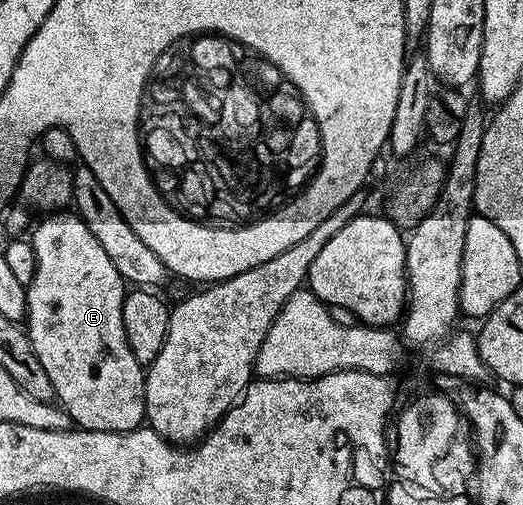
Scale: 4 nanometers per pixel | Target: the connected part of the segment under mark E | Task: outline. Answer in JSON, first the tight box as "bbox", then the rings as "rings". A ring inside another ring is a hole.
{"bbox":[26,213,145,431],"rings":[[[52,213],[40,224],[33,226],[30,231],[30,242],[32,252],[36,258],[36,276],[32,278],[32,284],[27,287],[28,310],[26,316],[26,332],[28,339],[32,343],[33,351],[42,363],[42,368],[46,369],[46,374],[53,382],[55,398],[59,406],[67,411],[71,422],[77,428],[86,431],[132,431],[135,427],[141,426],[145,422],[144,414],[144,376],[145,368],[134,357],[130,345],[126,341],[126,329],[122,325],[122,305],[126,294],[126,284],[118,269],[114,269],[114,261],[106,257],[106,249],[98,245],[98,237],[86,229],[86,225],[80,220],[80,216],[75,213]]]}

